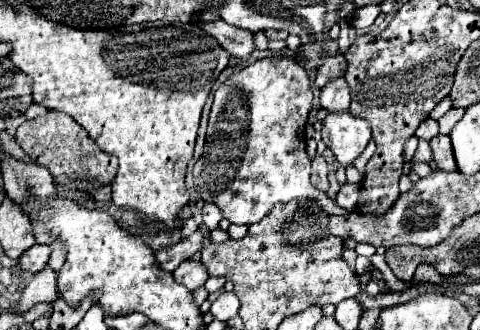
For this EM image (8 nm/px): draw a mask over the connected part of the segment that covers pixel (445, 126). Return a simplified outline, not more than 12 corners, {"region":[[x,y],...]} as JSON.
{"region":[[452,108],[438,120],[440,134],[450,134],[462,116],[462,108]]}

